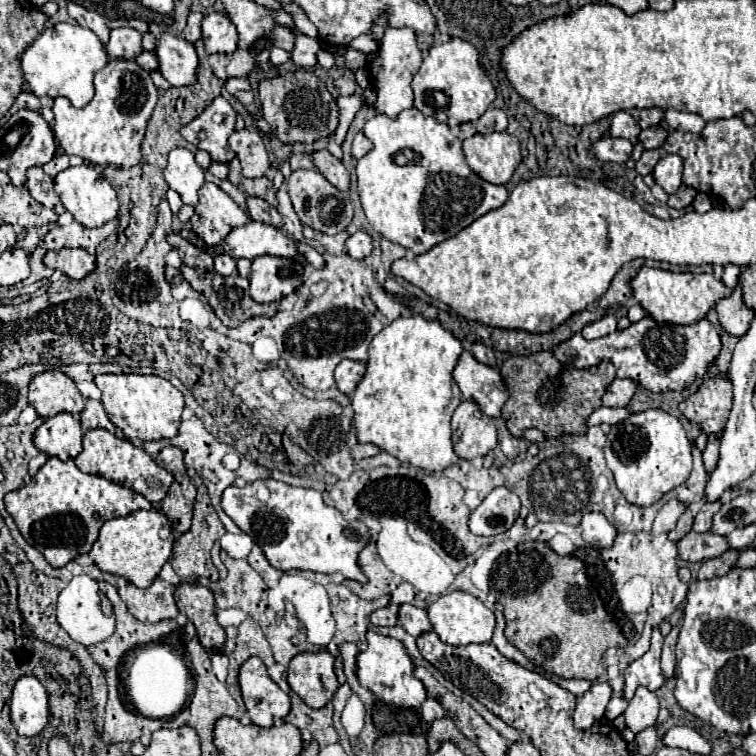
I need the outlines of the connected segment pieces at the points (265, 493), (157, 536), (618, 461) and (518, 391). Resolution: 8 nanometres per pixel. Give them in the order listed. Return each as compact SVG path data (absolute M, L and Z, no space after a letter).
M265 478L265 480L249 482L243 488L239 486L225 488L225 492L221 494L221 508L241 528L241 532L253 538L253 542L263 550L263 554L267 556L273 568L285 570L285 572L287 570L311 570L311 572L323 572L323 574L341 572L349 580L367 582L365 574L361 574L361 568L357 564L357 554L369 542L367 526L359 520L347 522L337 508L327 506L323 502L317 490L299 488L299 486L291 486L273 478Z
M137 510L129 516L107 520L101 526L99 538L95 540L89 556L93 558L99 570L109 572L113 576L123 576L137 588L147 588L153 584L163 564L171 560L173 542L175 536L171 522L161 510Z
M649 408L631 414L629 418L611 426L603 450L607 466L615 476L617 488L621 490L621 494L629 504L641 508L655 504L663 494L681 486L689 478L693 466L691 442L687 440L685 428L675 416L659 408Z
M537 352L537 354L529 354L529 356L507 358L505 364L501 366L501 376L509 390L509 400L503 406L503 420L509 428L509 432L513 436L521 436L521 432L525 428L539 428L547 434L547 438L559 438L563 434L581 436L587 432L585 420L589 418L589 414L595 408L601 406L601 396L605 394L609 382L613 382L613 378L615 378L615 366L611 362L601 362L593 368L575 370L575 368L561 366L557 362L557 358L553 358L551 352Z

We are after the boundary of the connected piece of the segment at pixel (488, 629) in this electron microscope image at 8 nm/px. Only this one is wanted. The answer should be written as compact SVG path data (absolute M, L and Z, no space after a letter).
M449 592L441 596L437 602L427 606L427 616L431 620L433 632L451 646L467 646L467 644L483 644L489 642L495 626L493 612L475 596L467 592Z

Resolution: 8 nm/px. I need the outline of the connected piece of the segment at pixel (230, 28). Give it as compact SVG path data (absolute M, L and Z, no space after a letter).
M211 12L201 22L203 44L207 54L215 52L235 52L237 50L237 30L229 18L221 12Z

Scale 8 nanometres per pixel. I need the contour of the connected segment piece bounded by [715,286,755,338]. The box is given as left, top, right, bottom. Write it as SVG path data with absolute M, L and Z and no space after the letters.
M735 286L731 296L721 298L715 310L717 310L717 318L723 330L737 338L741 338L749 330L749 324L755 318L753 310L749 310L741 298L741 286Z

